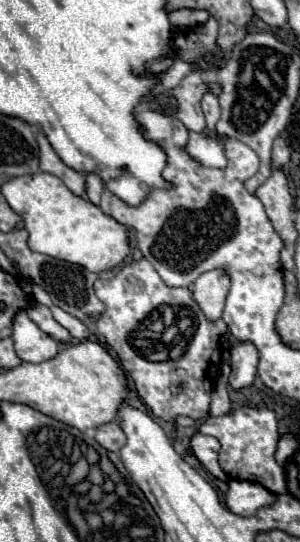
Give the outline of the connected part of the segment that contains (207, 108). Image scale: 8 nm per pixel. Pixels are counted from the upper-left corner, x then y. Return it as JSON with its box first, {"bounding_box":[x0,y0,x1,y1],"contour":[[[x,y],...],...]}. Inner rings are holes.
{"bounding_box":[202,94,220,130],"contour":[[[206,94],[202,98],[202,112],[206,116],[206,124],[210,130],[214,130],[214,124],[218,122],[220,118],[220,104],[218,104],[218,98],[214,94]]]}

